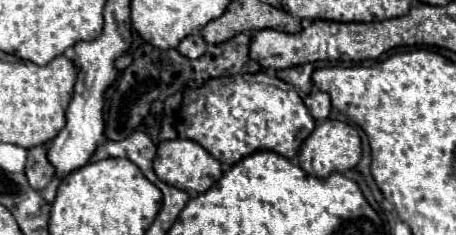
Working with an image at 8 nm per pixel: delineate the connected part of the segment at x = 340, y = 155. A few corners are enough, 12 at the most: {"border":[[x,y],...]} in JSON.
{"border":[[324,120],[302,142],[310,176],[346,172],[360,162],[360,134]]}

